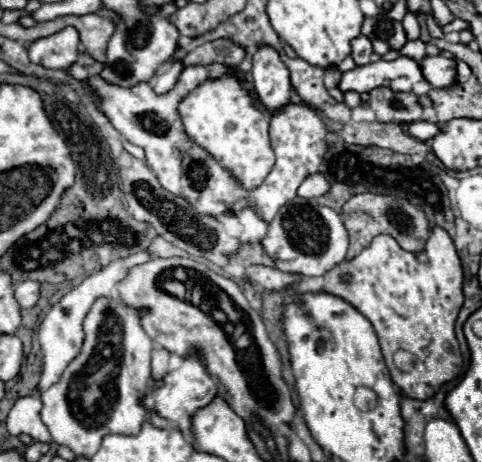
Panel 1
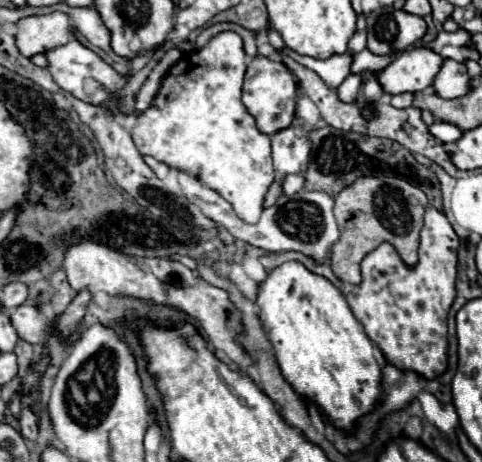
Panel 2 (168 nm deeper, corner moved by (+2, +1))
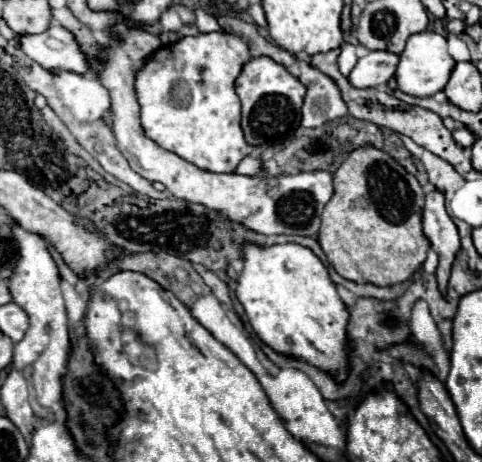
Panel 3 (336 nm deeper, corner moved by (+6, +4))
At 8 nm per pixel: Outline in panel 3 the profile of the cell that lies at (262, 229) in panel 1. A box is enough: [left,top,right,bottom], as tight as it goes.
[136,32,254,174]

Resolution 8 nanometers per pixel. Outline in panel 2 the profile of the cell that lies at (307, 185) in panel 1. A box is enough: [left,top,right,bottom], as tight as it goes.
[282,175,304,195]

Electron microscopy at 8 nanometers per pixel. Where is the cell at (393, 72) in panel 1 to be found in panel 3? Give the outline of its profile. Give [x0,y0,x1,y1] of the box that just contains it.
[396,32,454,96]

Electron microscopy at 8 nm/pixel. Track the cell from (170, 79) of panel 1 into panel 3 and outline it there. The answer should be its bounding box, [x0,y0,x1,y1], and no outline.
[100,24,332,238]

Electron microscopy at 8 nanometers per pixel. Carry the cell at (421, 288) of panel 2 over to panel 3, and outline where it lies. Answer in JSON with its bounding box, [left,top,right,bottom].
[422,190,460,296]

